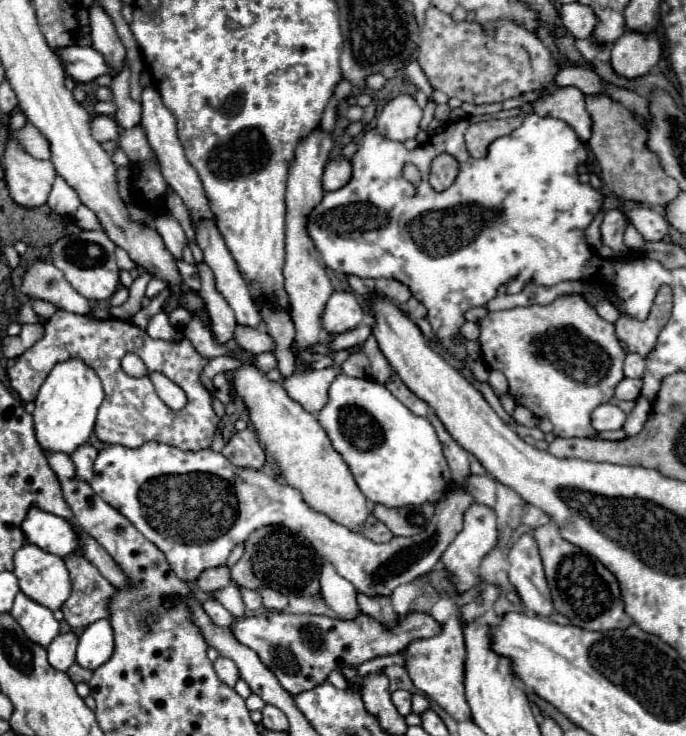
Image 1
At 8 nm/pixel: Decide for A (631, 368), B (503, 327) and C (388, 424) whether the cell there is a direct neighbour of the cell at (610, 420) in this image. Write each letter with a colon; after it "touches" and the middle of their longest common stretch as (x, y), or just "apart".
A: apart
B: touches (591, 414)
C: apart

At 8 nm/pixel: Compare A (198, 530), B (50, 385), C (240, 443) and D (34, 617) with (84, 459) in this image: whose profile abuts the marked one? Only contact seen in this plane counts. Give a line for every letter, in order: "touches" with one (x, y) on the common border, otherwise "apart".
A: touches (93, 466)
B: touches (77, 447)
C: apart
D: apart

